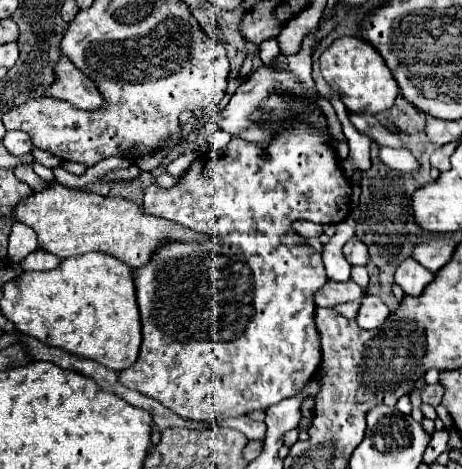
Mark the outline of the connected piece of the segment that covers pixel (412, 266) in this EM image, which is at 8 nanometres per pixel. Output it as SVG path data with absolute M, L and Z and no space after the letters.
M406 258L396 270L396 284L404 290L406 296L420 296L422 290L432 282L434 274L420 266L414 258Z

